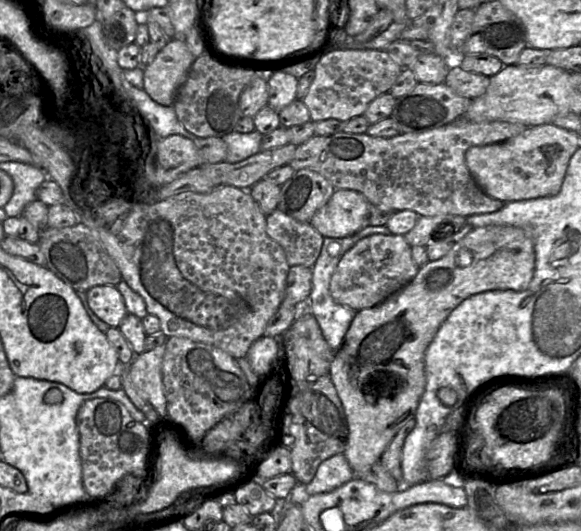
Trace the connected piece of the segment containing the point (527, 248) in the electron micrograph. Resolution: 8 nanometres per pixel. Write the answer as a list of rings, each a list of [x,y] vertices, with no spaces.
[[[513,226],[473,228],[442,258],[420,267],[414,279],[381,303],[356,312],[328,375],[344,408],[349,435],[343,455],[356,474],[379,461],[386,447],[408,418],[414,417],[424,393],[424,356],[441,324],[466,298],[490,290],[525,290],[534,273],[534,243],[523,229]]]

